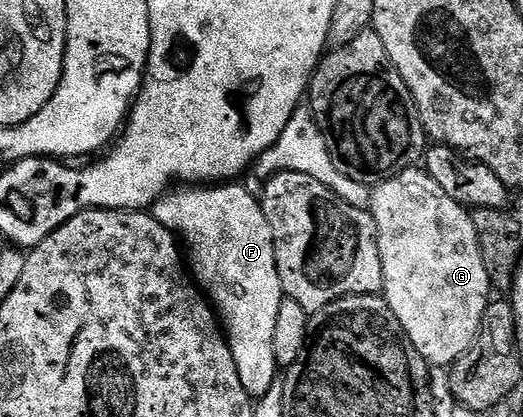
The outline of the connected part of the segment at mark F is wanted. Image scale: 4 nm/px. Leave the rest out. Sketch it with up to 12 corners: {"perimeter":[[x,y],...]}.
{"perimeter":[[236,181],[150,214],[182,244],[242,389],[278,382],[286,296],[270,221]]}

